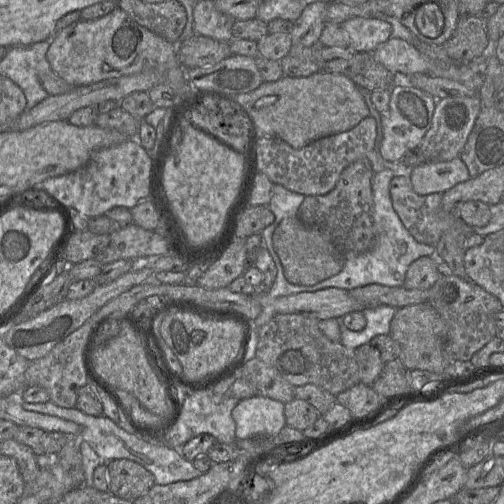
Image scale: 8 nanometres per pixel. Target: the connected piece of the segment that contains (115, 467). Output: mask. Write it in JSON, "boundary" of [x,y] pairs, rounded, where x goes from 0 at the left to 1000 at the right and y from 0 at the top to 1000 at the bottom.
{"boundary":[[[256,911],[208,917],[214,935],[214,976],[246,992],[266,994],[306,962],[304,940]]]}

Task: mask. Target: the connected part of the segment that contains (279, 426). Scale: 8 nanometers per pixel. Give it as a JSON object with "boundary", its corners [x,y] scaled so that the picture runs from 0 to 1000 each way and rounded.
{"boundary":[[[518,784],[476,794],[460,815],[468,871],[546,867],[565,845],[565,802]]]}

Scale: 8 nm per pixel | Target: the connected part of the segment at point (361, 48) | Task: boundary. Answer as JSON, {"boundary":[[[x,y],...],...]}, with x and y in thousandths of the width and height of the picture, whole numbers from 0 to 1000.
{"boundary":[[[700,34],[683,42],[677,54],[692,73],[692,97],[698,103],[738,105],[778,67],[776,48],[736,34]]]}

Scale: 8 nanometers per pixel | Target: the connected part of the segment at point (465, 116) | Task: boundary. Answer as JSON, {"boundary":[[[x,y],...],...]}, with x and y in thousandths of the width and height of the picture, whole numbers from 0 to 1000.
{"boundary":[[[948,188],[869,196],[851,258],[829,290],[843,321],[893,319],[913,310],[952,222]]]}

